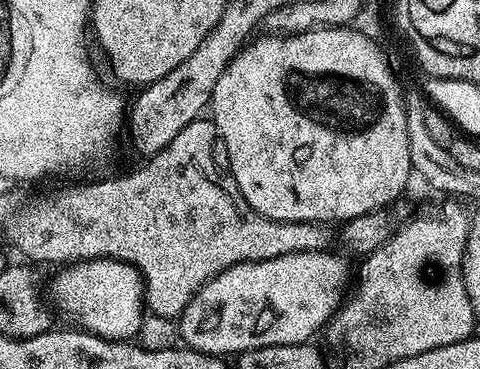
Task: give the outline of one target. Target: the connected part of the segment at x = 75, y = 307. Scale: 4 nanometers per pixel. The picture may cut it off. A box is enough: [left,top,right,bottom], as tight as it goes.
[49,260,145,342]

